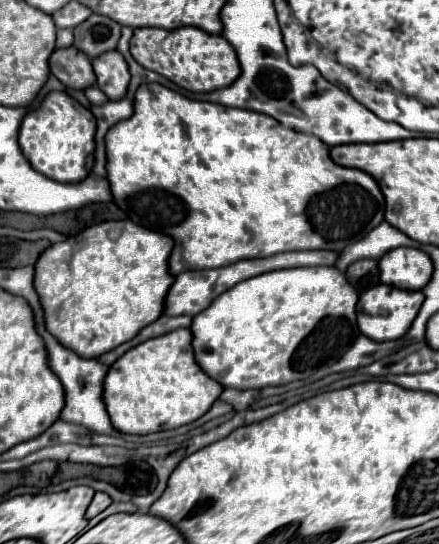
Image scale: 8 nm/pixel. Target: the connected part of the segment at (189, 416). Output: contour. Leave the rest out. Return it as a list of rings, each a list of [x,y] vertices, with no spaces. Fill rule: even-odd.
[[[176,329],[176,331],[170,331],[166,335],[148,339],[132,347],[130,351],[126,351],[120,359],[116,359],[110,365],[104,377],[104,405],[110,415],[112,427],[116,431],[132,433],[132,435],[146,435],[146,433],[156,433],[162,429],[174,429],[174,427],[192,423],[194,419],[202,417],[212,407],[212,403],[222,393],[222,385],[202,373],[202,369],[194,361],[190,343],[192,343],[190,331]]]

